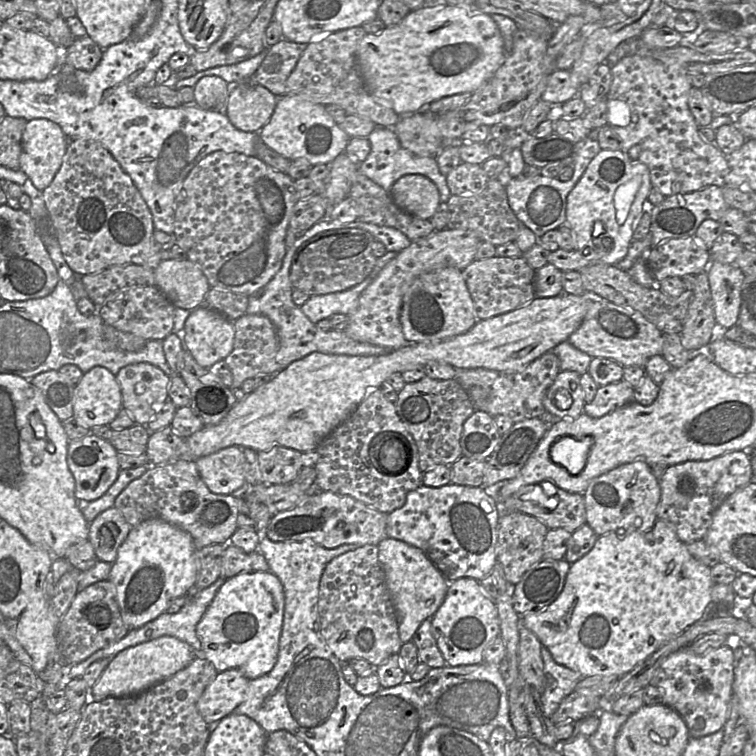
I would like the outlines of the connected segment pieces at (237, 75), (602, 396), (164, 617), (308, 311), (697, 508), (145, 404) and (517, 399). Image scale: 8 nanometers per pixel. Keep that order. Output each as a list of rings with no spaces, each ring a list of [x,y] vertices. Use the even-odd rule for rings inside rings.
[[[264,48],[261,53],[245,61],[232,65],[209,68],[207,70],[197,72],[195,75],[189,78],[179,79],[178,84],[183,87],[193,88],[199,79],[205,76],[218,76],[227,84],[250,81],[265,58],[267,51],[268,50]]]
[[[622,380],[599,386],[594,399],[585,403],[583,413],[591,418],[601,418],[632,402],[634,402],[634,388]]]
[[[218,578],[212,585],[201,589],[201,590],[194,590],[189,597],[187,597],[187,601],[185,605],[176,613],[170,614],[168,612],[164,612],[160,614],[155,619],[147,622],[146,624],[142,625],[138,628],[130,628],[129,632],[119,641],[115,642],[114,644],[100,649],[93,653],[90,657],[85,659],[84,661],[72,665],[69,670],[69,675],[63,675],[60,680],[60,686],[64,687],[74,678],[81,678],[86,669],[96,660],[99,659],[112,659],[114,658],[119,652],[122,650],[129,648],[131,646],[135,646],[141,644],[143,642],[150,641],[152,639],[158,638],[163,635],[169,635],[176,637],[189,645],[191,645],[197,653],[197,656],[202,656],[202,644],[200,639],[196,633],[196,626],[203,617],[204,613],[206,612],[208,606],[212,602],[214,596],[216,595],[217,591],[223,585],[224,581],[228,578]]]
[[[387,251],[376,260],[371,273],[361,283],[350,289],[324,295],[310,296],[309,299],[300,306],[302,312],[314,324],[323,319],[330,319],[336,314],[349,316],[357,308],[362,292],[371,284],[381,269],[393,259],[396,254],[396,252]]]
[[[733,451],[710,460],[686,461],[669,466],[660,480],[661,497],[657,517],[673,524],[683,543],[703,540],[712,523],[714,511],[728,496],[751,481],[753,472],[747,451]]]
[[[147,362],[129,364],[121,368],[115,377],[120,385],[123,408],[131,414],[136,424],[146,426],[168,401],[168,386],[171,378],[157,366]]]
[[[548,352],[530,363],[520,372],[503,372],[484,368],[456,370],[455,380],[468,392],[476,410],[490,416],[508,416],[513,423],[529,418],[541,418],[546,410],[543,398],[561,372],[558,357]]]

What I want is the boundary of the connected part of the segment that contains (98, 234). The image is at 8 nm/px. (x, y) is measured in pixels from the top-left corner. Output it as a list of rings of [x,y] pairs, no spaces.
[[[85,139],[70,140],[60,169],[56,173],[50,185],[42,191],[42,194],[45,200],[49,222],[51,223],[51,230],[58,239],[60,250],[66,263],[76,275],[82,276],[87,274],[96,274],[106,268],[121,264],[135,264],[155,270],[161,262],[161,250],[158,248],[153,238],[154,226],[152,222],[152,215],[147,204],[129,175],[123,171],[111,153],[100,143]]]

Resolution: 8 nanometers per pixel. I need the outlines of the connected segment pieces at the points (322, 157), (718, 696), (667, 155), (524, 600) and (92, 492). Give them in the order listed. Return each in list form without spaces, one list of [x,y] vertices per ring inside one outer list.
[[[287,94],[278,97],[271,118],[259,131],[259,139],[290,161],[304,158],[314,166],[328,165],[345,152],[350,137],[334,122],[325,106]]]
[[[727,644],[702,655],[682,648],[663,661],[650,684],[660,691],[663,704],[683,718],[689,736],[701,738],[722,730],[726,722],[735,666],[735,653]]]
[[[638,55],[626,56],[611,64],[607,125],[619,137],[620,150],[648,167],[652,187],[665,197],[693,192],[709,185],[723,186],[723,178],[728,172],[727,156],[699,134],[699,126],[688,106],[692,87],[687,73],[680,65],[666,65],[653,58]]]
[[[543,559],[533,565],[514,587],[515,611],[523,616],[547,608],[562,592],[570,566],[566,559]]]
[[[90,434],[68,443],[67,465],[75,479],[75,496],[79,501],[91,502],[103,496],[116,481],[120,472],[118,451],[109,440]]]

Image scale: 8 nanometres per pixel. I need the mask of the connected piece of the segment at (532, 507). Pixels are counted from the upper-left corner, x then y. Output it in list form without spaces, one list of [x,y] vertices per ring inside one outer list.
[[[550,481],[540,484],[527,485],[516,493],[502,499],[501,510],[519,511],[531,515],[543,522],[549,529],[563,528],[573,533],[582,525],[587,523],[585,500],[583,495],[569,493],[557,488]]]

